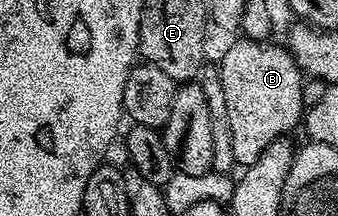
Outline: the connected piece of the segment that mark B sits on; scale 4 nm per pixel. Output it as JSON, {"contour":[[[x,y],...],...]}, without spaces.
{"contour":[[[236,38],[237,41],[217,63],[221,77],[221,89],[225,89],[225,105],[229,109],[229,134],[233,137],[233,157],[240,168],[253,165],[273,145],[273,141],[290,136],[295,126],[300,126],[305,115],[303,103],[303,82],[305,76],[297,61],[286,46],[278,47],[275,41]]]}

